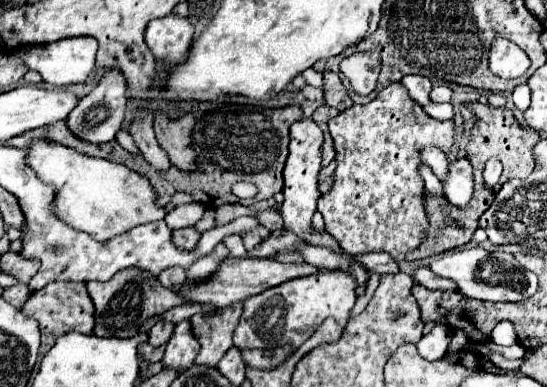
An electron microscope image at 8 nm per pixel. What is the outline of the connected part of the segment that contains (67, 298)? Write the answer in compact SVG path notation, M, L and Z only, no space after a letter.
M50 283L38 291L32 291L28 301L22 305L22 313L26 317L34 317L40 323L40 333L42 333L42 345L40 353L46 355L54 341L70 331L78 331L84 335L92 335L94 329L94 305L90 301L90 295L86 291L86 285L82 283Z

